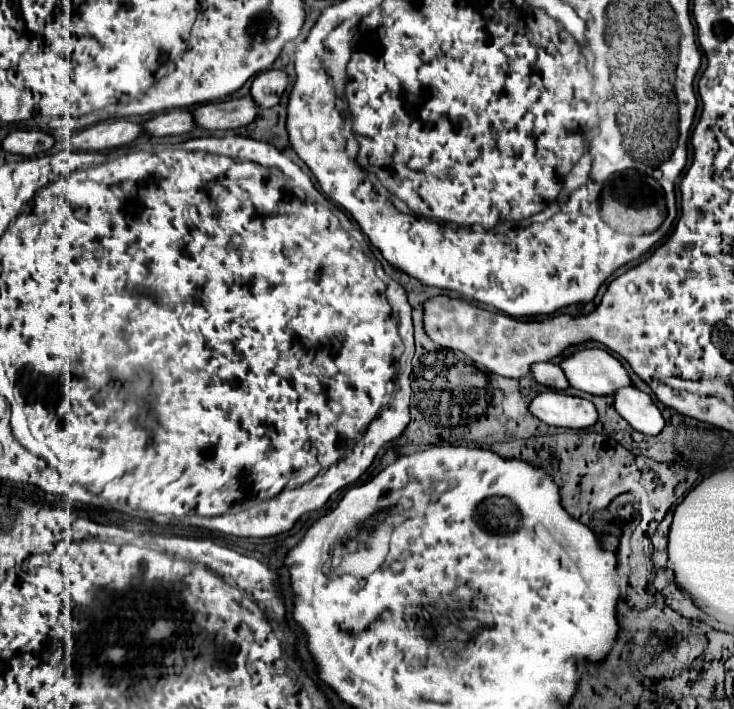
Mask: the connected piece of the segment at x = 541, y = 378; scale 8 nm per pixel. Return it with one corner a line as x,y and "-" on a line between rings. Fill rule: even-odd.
543,361
543,363
535,363
533,369
531,369
531,375
535,377
537,383
549,387
549,389
557,389
557,391
563,391
569,387
569,383
565,381
563,373
561,373
561,367
557,363
551,363
551,361

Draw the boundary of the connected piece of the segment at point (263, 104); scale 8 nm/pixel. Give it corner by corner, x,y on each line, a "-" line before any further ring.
263,71
255,77
253,85
251,85
251,99
255,101
255,105
259,109
269,109
273,105
279,103
279,95
283,95
285,87
287,87
287,73
285,71

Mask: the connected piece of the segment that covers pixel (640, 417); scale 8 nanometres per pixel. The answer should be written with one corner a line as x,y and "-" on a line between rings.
629,385
629,387
617,389
613,399
615,399
617,413
635,431
641,431
645,435
657,435
665,427
665,419
659,407
653,403
653,399
645,391

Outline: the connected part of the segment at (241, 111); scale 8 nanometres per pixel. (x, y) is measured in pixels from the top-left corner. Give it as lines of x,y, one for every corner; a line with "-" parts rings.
249,97
205,103
191,111
193,123
207,131
245,127
257,117
257,113
259,109
253,105
253,101
249,101

